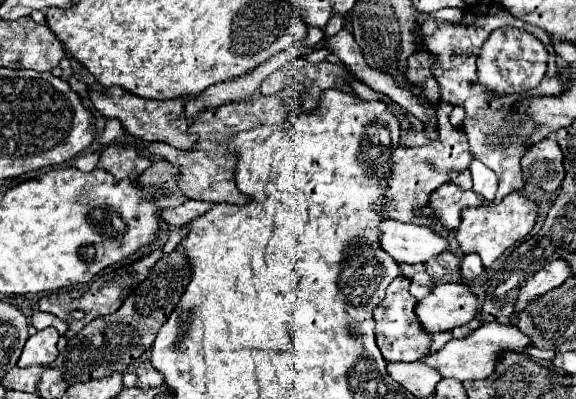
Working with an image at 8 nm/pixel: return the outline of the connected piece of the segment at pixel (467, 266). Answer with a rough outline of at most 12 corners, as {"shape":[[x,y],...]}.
{"shape":[[476,254],[462,258],[462,280],[470,284],[482,274]]}

